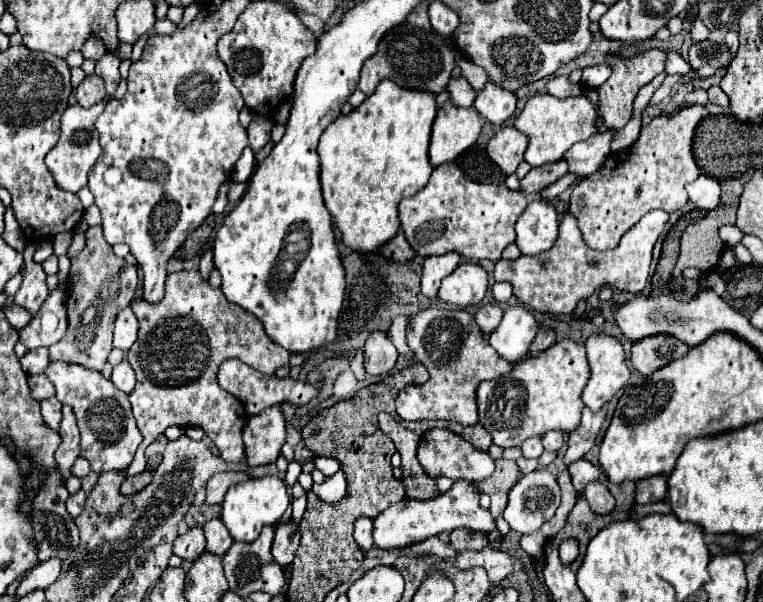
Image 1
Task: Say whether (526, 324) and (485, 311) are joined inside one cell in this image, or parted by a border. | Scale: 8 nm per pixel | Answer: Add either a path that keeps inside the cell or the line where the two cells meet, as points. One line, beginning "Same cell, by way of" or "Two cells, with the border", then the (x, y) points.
Two cells, with the border (488, 338), (496, 330), (496, 327), (498, 327), (498, 325), (502, 322), (504, 312)

